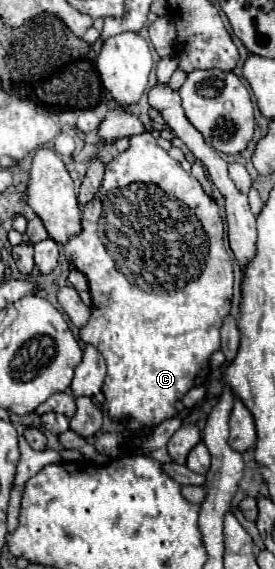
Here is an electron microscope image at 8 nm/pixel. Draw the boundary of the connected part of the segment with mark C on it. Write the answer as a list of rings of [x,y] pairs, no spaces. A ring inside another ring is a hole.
[[[149,131],[147,133],[141,133],[141,135],[133,135],[129,141],[131,141],[129,149],[123,151],[123,153],[119,153],[111,163],[105,165],[105,177],[103,177],[103,183],[101,183],[97,195],[93,197],[91,203],[87,203],[83,207],[81,231],[75,237],[71,237],[71,241],[67,241],[67,245],[63,245],[63,247],[65,247],[67,257],[75,263],[75,267],[89,281],[89,291],[91,291],[93,305],[91,305],[91,319],[81,329],[81,339],[85,343],[91,343],[95,349],[99,349],[101,355],[107,361],[107,377],[105,377],[105,383],[103,383],[105,409],[107,409],[107,413],[109,413],[109,417],[113,421],[119,421],[127,429],[133,429],[135,431],[135,429],[155,427],[161,421],[175,417],[177,415],[175,403],[191,387],[197,387],[197,385],[207,383],[209,373],[211,373],[211,369],[209,369],[209,357],[221,347],[219,329],[221,329],[223,319],[229,315],[229,309],[231,309],[231,297],[233,297],[233,265],[231,265],[229,253],[227,253],[227,249],[223,245],[223,217],[219,213],[217,203],[211,197],[205,195],[201,183],[191,173],[183,171],[183,167],[181,167],[179,161],[171,159],[169,153],[155,143],[155,137]],[[169,203],[173,203],[173,205],[175,203],[185,203],[197,215],[197,219],[201,221],[201,225],[203,225],[205,231],[203,233],[197,233],[195,229],[183,229],[181,227],[181,213],[179,211],[175,213]]]

